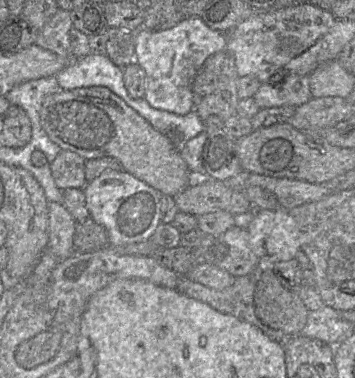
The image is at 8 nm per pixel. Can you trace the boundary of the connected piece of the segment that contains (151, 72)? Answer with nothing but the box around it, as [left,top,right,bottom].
[134,17,226,115]

